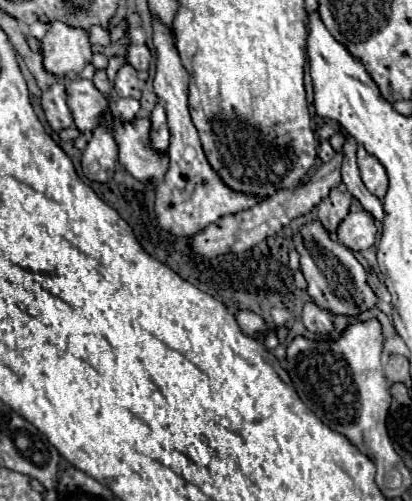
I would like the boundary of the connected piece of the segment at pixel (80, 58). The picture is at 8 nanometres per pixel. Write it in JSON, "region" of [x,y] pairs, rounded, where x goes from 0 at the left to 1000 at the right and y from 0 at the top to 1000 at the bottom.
{"region":[[[124,46],[104,94],[104,134],[133,154],[192,150],[211,126],[221,126],[221,90],[211,62],[172,58],[153,46]]]}

